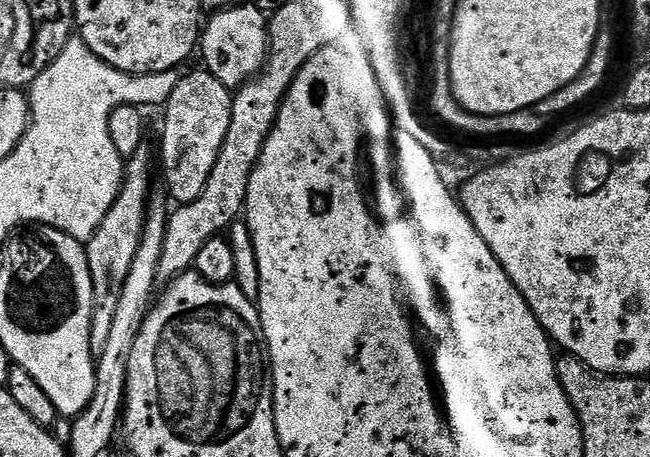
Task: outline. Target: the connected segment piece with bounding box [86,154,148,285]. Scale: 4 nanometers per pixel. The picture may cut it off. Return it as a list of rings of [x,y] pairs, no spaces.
[[[137,154],[127,161],[120,192],[117,193],[115,202],[110,206],[106,216],[102,218],[96,233],[86,242],[86,248],[88,248],[86,271],[93,285],[110,283],[116,268],[123,266],[124,259],[126,259],[126,264],[129,257],[139,247],[140,235],[144,226],[142,210],[148,194],[148,168],[144,165],[142,156]]]

